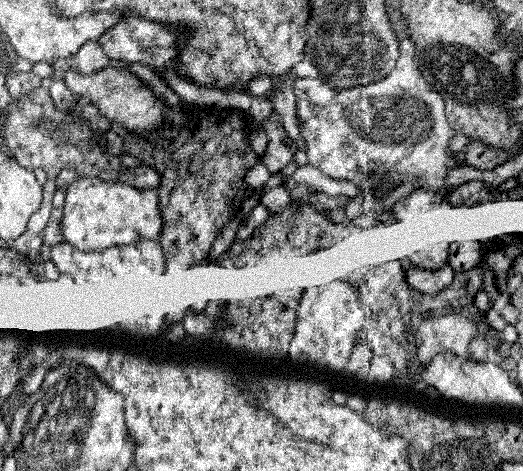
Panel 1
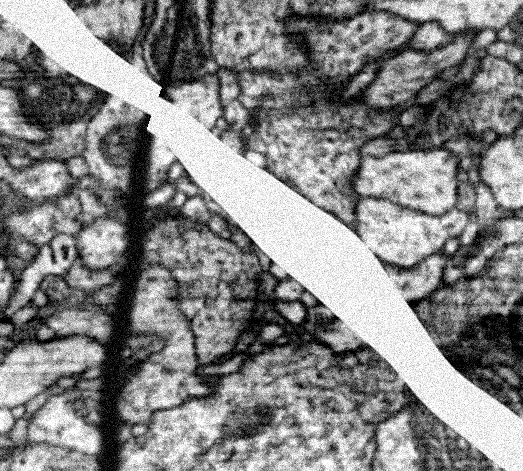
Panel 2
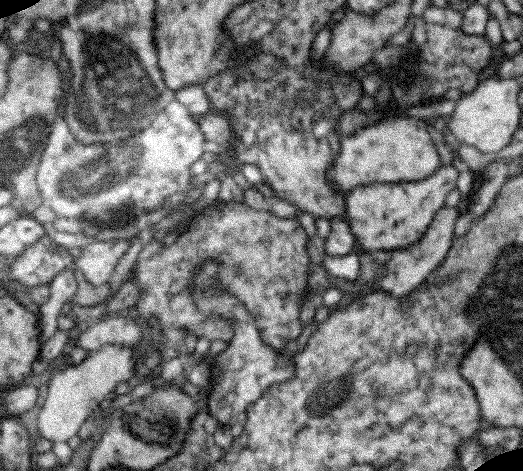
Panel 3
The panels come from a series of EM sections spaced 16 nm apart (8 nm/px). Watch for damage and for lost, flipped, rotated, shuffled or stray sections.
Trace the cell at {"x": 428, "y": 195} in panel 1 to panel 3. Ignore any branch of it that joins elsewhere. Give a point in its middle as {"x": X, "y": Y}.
{"x": 101, "y": 259}

